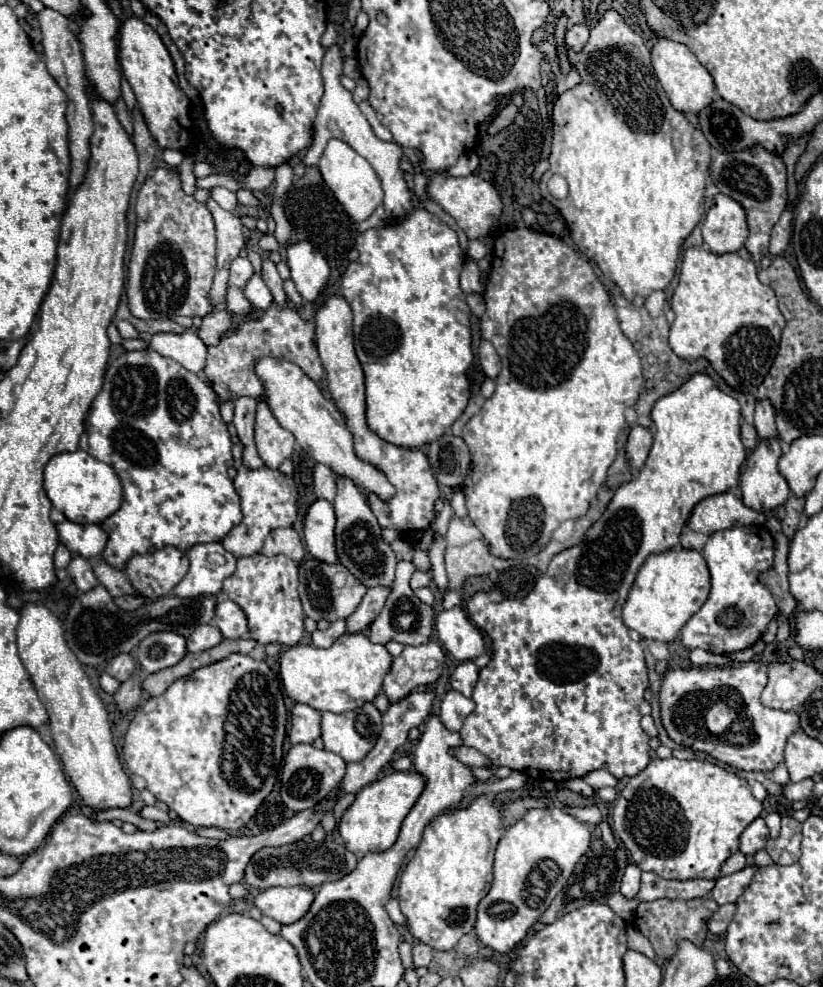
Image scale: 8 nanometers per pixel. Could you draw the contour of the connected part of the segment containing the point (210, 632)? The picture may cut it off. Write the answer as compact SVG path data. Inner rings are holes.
M202 625L202 627L196 627L194 633L186 639L186 649L190 653L200 653L216 647L220 641L222 641L222 633L218 631L218 627Z

